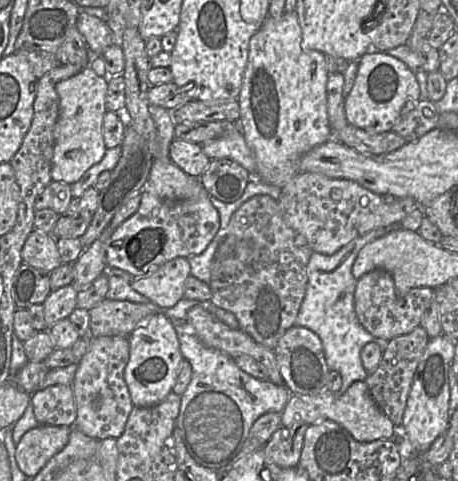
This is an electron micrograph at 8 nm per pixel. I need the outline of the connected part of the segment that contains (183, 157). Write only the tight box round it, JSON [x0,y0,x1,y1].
[169,138,211,177]

